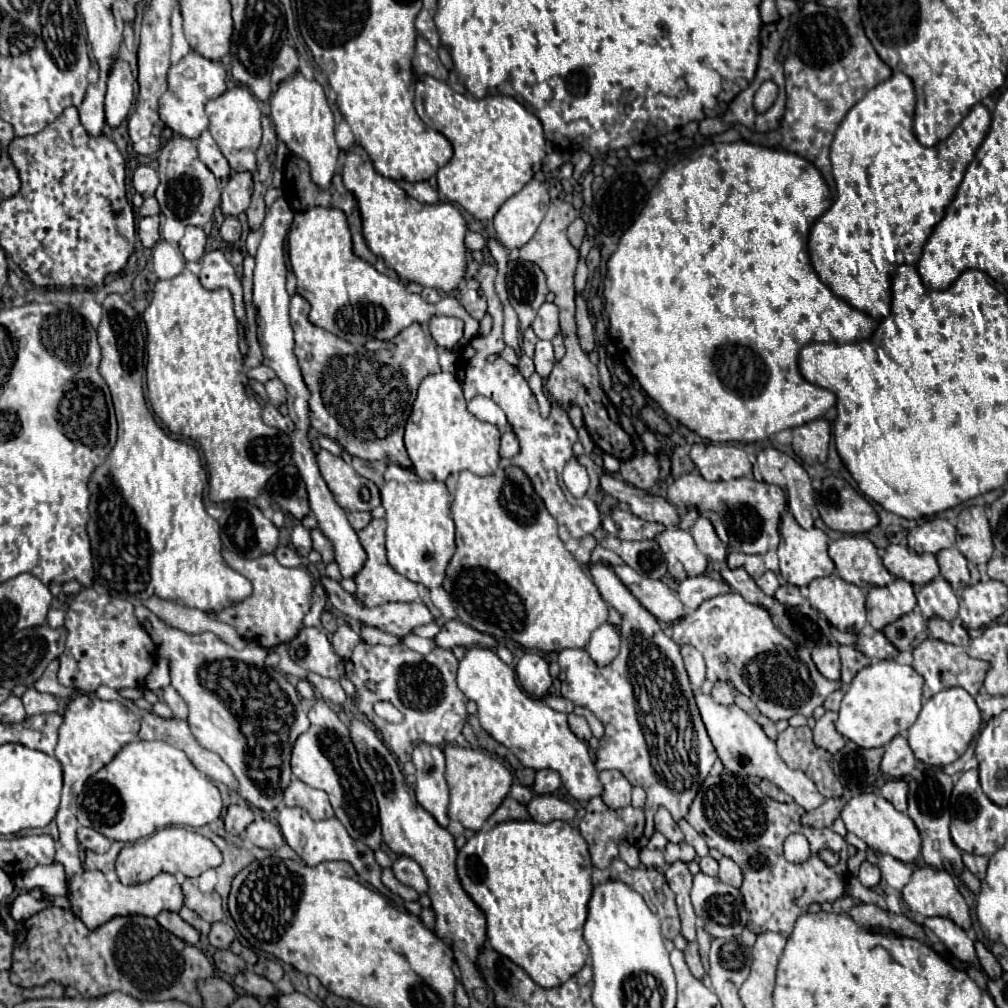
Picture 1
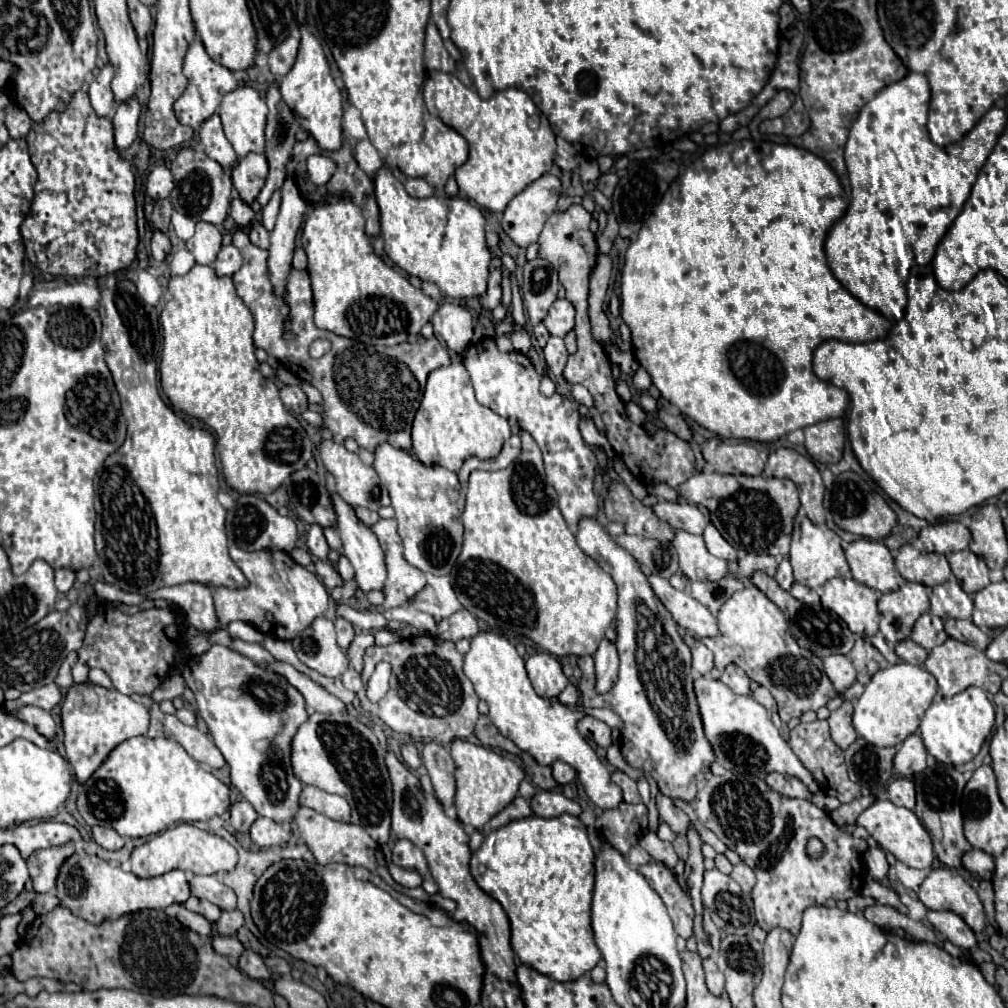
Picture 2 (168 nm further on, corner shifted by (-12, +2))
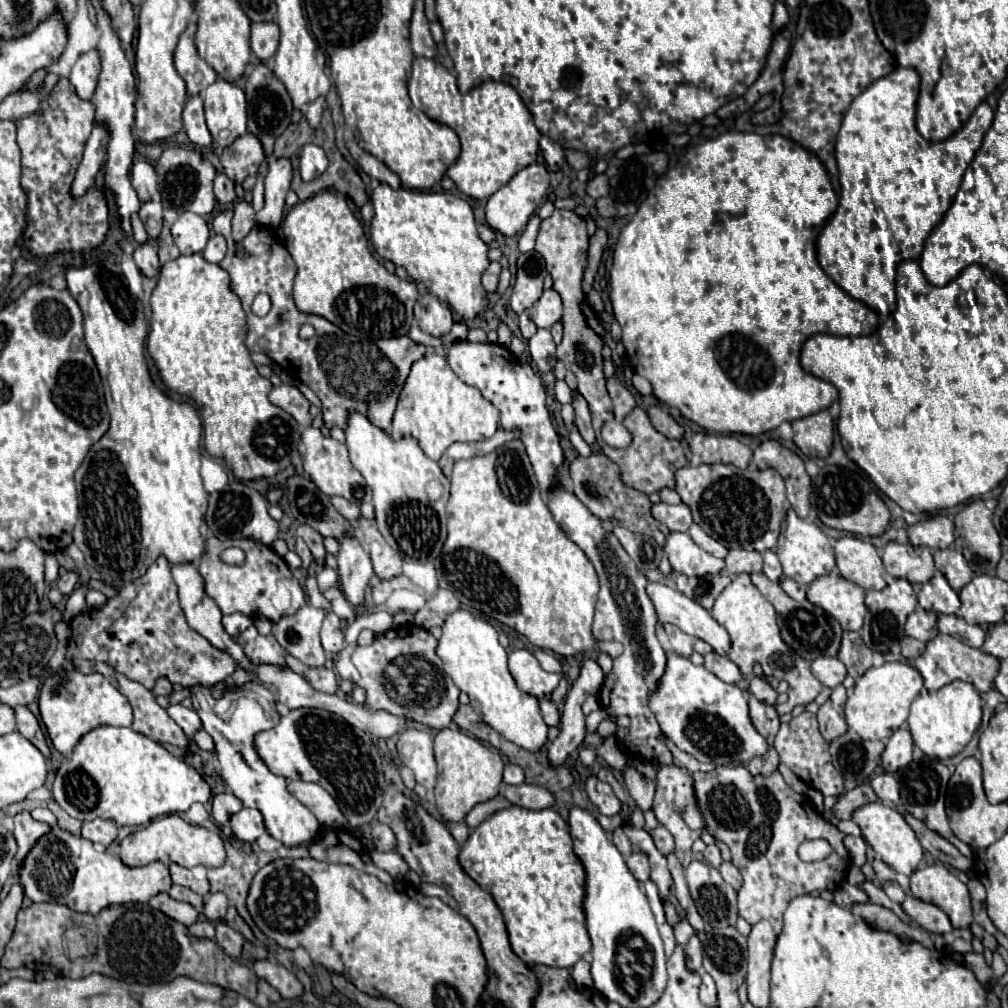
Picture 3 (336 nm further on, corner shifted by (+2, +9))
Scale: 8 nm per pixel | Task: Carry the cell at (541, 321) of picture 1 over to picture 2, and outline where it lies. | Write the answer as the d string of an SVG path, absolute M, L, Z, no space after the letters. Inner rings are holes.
M557 299L551 305L551 309L549 309L547 317L543 319L543 323L545 323L545 327L547 327L547 331L551 335L565 337L575 325L575 309L573 309L573 305L567 299Z

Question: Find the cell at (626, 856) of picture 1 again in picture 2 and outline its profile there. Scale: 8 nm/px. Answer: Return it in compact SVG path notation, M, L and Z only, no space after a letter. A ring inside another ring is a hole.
M633 845L633 847L631 847L631 851L627 853L627 859L629 859L633 865L645 865L645 863L651 861L649 853L647 853L643 847L639 847L639 845Z

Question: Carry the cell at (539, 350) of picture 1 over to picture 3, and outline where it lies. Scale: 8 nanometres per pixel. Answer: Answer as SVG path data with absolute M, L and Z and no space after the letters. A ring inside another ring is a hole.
M537 330L533 338L529 338L529 354L537 364L539 372L549 372L555 366L555 342L549 330Z

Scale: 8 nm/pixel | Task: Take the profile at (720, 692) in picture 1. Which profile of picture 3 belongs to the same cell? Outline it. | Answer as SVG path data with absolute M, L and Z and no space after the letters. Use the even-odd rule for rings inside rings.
M711 652L711 654L705 656L705 668L727 684L735 684L735 682L741 680L741 672L739 672L737 664L733 664L725 656L719 656L717 652Z

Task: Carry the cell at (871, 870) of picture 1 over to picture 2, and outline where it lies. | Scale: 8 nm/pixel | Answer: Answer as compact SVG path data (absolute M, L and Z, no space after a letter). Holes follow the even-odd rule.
M875 847L875 849L867 849L865 851L865 865L867 865L867 871L873 879L883 879L889 871L889 863L885 859L885 851Z

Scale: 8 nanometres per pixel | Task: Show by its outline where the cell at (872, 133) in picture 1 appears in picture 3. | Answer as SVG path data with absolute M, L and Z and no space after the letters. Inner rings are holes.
M897 68L889 76L883 76L869 84L851 102L835 139L834 154L841 188L839 206L817 238L817 260L825 274L833 278L833 282L837 282L837 286L841 286L855 300L865 302L871 310L881 315L891 314L895 310L895 288L891 282L895 282L897 264L901 262L901 258L915 260L921 256L925 238L943 220L947 208L953 202L953 196L959 190L965 168L971 164L985 132L993 122L993 110L989 104L983 102L975 108L963 128L951 138L947 138L945 142L929 142L915 127L919 86L919 74L913 68Z

